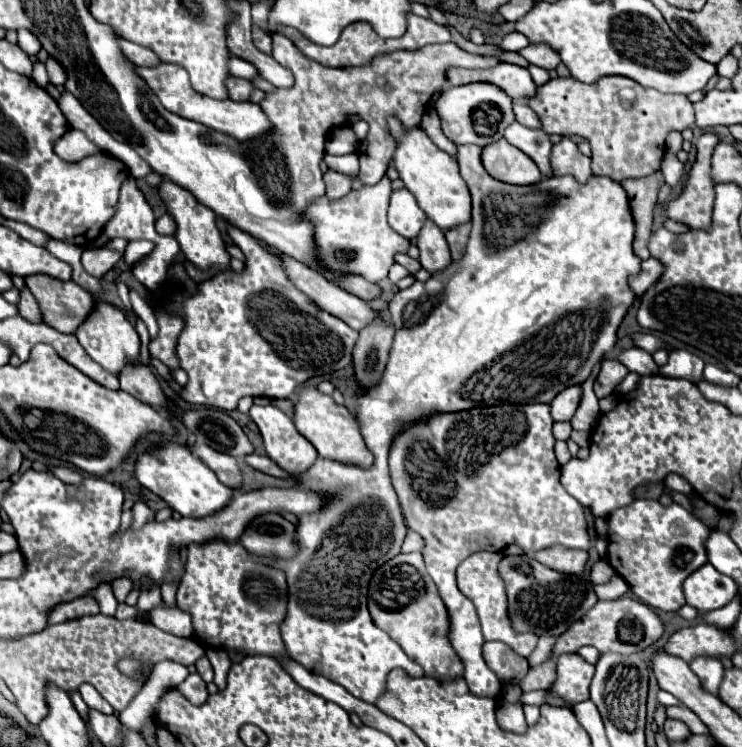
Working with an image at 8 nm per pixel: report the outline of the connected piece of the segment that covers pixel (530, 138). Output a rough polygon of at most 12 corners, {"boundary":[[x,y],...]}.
{"boundary":[[514,122],[504,138],[528,154],[544,176],[554,176],[552,142],[544,130]]}

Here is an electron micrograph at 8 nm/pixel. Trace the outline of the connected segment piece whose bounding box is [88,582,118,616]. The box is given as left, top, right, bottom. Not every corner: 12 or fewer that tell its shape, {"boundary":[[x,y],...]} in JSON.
{"boundary":[[108,582],[88,594],[96,598],[102,614],[114,616],[118,602]]}

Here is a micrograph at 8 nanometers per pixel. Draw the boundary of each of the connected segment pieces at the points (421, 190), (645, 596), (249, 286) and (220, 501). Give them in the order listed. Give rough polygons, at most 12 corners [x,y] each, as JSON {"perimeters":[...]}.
{"perimeters":[[[420,128],[392,156],[418,206],[442,232],[472,220],[454,158]],[[680,504],[608,520],[608,562],[642,602],[684,606],[712,530]],[[230,222],[242,274],[198,294],[180,396],[230,412],[346,368],[358,332],[314,306],[282,258]],[[182,444],[148,450],[136,480],[184,518],[224,510],[234,490]]]}

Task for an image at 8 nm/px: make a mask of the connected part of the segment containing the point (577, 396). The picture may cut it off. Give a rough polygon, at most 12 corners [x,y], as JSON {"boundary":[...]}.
{"boundary":[[582,386],[562,390],[550,402],[554,420],[570,420],[580,406]]}

